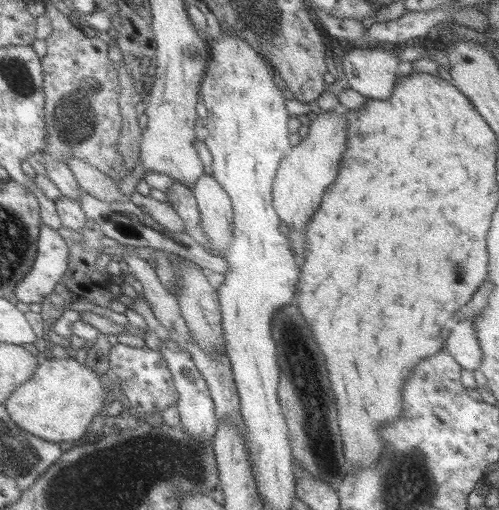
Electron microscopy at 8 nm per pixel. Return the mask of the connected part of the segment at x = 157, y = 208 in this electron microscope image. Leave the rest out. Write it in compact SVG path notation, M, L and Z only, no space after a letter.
M135 191L131 194L130 201L149 214L153 220L159 222L159 226L167 232L184 231L183 219L175 212L175 209L165 201L159 201L151 196L141 195Z

